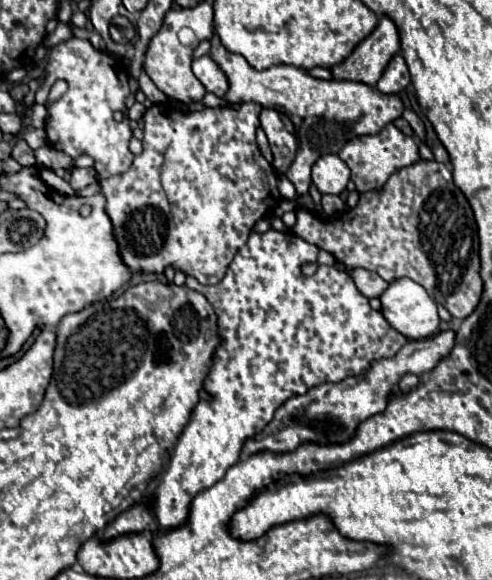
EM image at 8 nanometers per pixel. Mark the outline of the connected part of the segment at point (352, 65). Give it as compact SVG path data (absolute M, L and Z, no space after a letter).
M381 17L375 31L363 39L343 63L331 69L333 79L359 81L375 87L383 69L399 49L399 31L395 23L389 17Z

